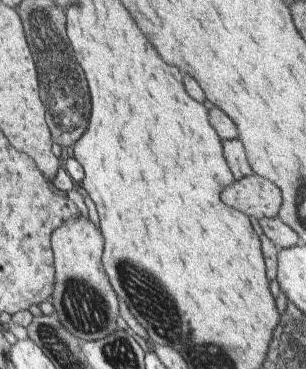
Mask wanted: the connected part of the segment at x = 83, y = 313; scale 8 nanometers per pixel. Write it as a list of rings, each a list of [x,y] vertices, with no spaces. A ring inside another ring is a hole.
[[[79,215],[52,232],[51,244],[55,272],[54,291],[49,300],[55,307],[59,322],[74,334],[79,343],[102,339],[115,332],[119,328],[119,304],[102,261],[104,238],[100,228],[89,217]]]

